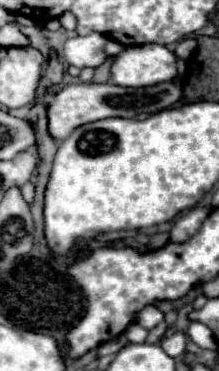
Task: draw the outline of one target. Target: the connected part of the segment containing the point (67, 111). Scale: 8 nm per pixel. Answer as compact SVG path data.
M113 82L105 84L67 84L59 92L51 96L47 102L47 132L55 142L65 140L75 128L97 122L103 118L137 118L141 114L149 116L151 112L161 112L165 108L171 108L181 98L181 86L173 82L163 82L157 86L147 88L123 88Z

